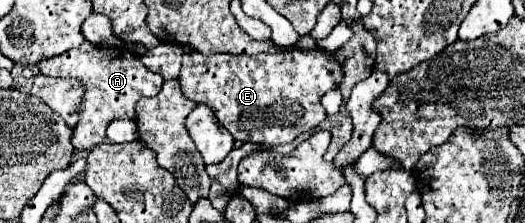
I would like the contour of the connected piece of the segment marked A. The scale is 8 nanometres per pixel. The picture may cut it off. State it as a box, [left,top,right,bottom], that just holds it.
[40,42,164,150]

